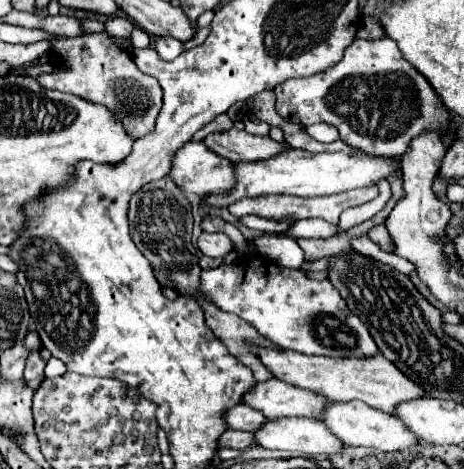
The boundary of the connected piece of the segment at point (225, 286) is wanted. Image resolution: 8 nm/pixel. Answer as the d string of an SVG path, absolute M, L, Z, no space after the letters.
M252 256L236 266L204 270L198 294L206 296L224 312L232 312L252 324L274 344L308 356L358 358L380 354L368 328L346 308L338 290L328 280L310 280L302 270L276 266L260 256Z

